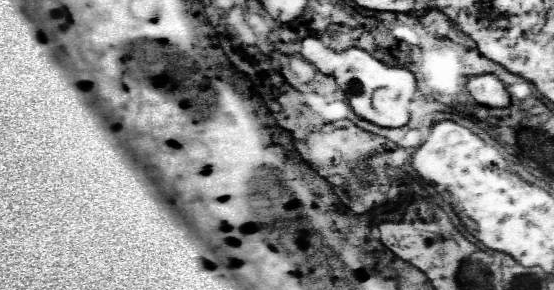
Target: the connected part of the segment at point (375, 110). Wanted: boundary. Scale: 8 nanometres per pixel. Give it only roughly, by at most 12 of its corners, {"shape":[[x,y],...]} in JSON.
{"shape":[[348,48],[330,76],[360,118],[406,126],[416,76]]}

